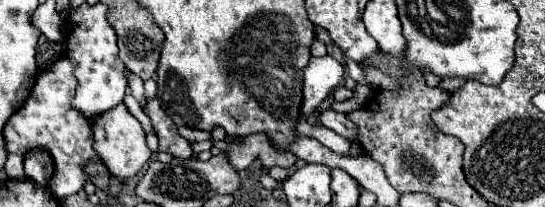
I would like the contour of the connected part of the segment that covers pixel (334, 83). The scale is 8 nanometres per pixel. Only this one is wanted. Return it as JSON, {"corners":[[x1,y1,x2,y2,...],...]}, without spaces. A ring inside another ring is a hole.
{"corners":[[326,55,326,57,310,57,310,63,304,69,304,85,302,85,302,105,300,115,308,117,316,111,316,107,326,99,330,91,334,91,342,83,344,69,342,65]]}

